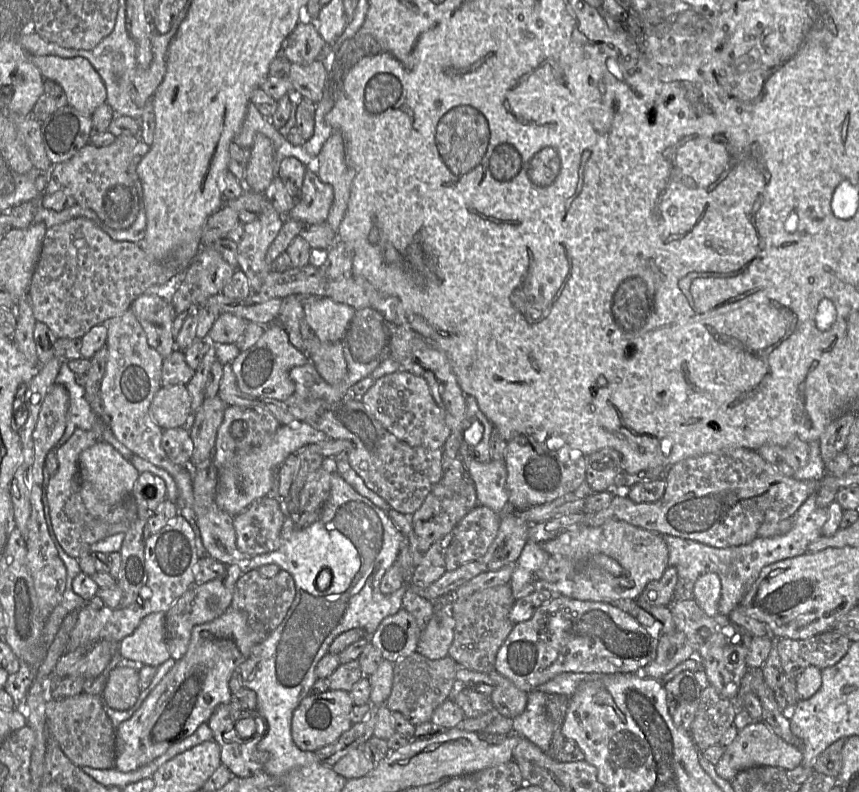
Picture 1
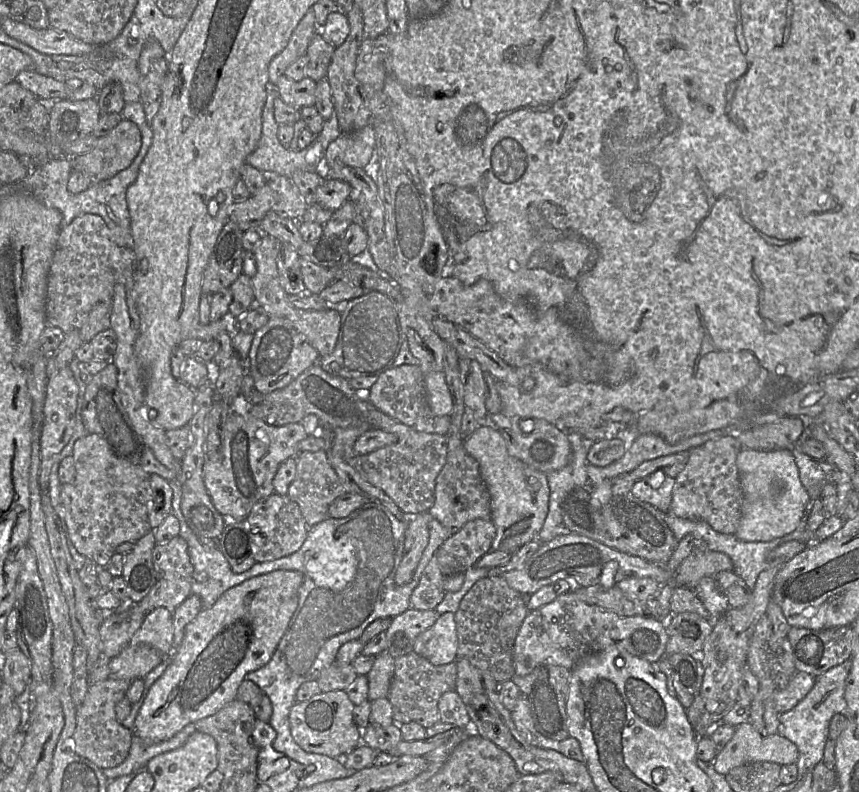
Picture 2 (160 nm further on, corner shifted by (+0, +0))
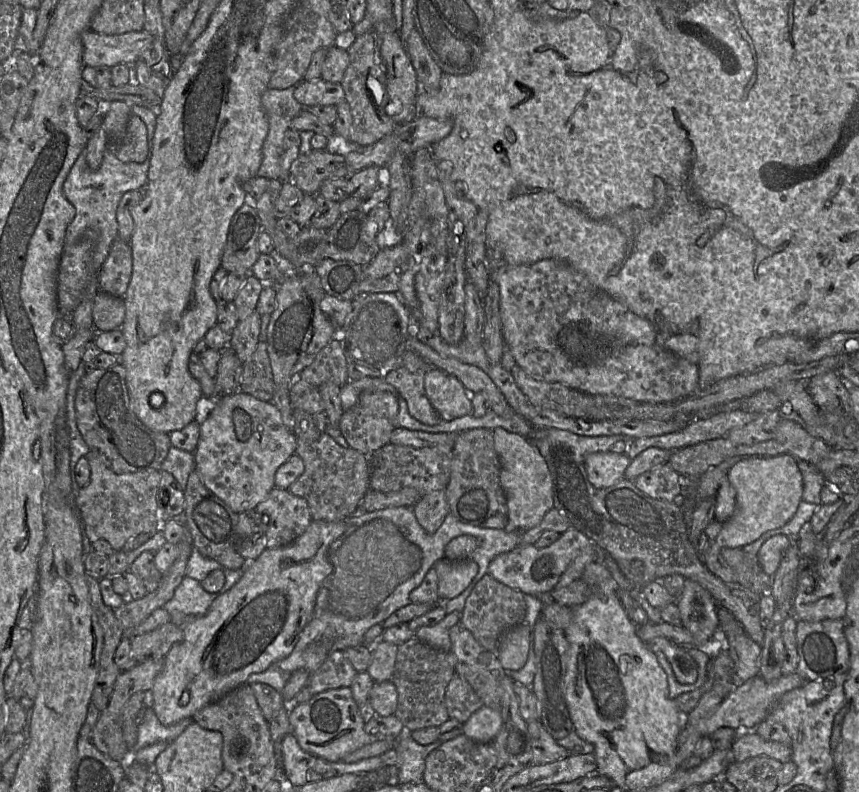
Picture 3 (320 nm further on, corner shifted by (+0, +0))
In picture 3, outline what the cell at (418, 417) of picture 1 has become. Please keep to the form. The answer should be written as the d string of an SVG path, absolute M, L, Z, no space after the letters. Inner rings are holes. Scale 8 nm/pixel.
M404 367L390 370L384 380L395 388L397 396L403 398L409 414L419 422L434 426L442 419L431 405L424 388L425 373L412 373Z

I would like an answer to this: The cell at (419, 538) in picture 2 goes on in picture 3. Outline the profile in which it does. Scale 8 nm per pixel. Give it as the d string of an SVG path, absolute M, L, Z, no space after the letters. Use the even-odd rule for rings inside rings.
M444 489L422 496L412 509L418 523L428 534L434 534L450 513Z

